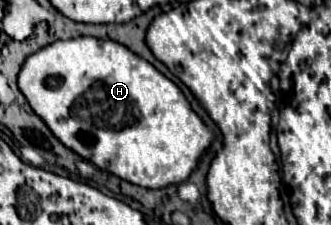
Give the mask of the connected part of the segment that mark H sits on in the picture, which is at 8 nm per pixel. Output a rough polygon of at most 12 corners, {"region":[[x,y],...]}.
{"region":[[56,40],[18,86],[64,146],[144,188],[214,142],[114,40]]}

